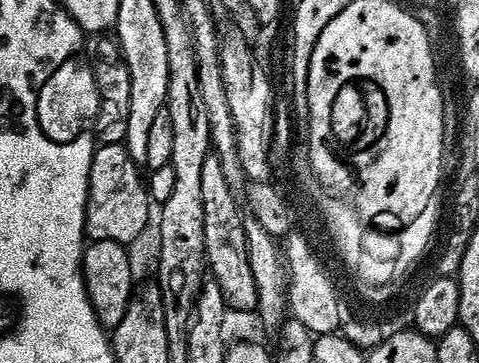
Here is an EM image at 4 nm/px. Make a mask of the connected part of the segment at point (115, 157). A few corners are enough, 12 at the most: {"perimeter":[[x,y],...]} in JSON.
{"perimeter":[[123,143],[89,165],[85,235],[131,245],[152,204]]}

